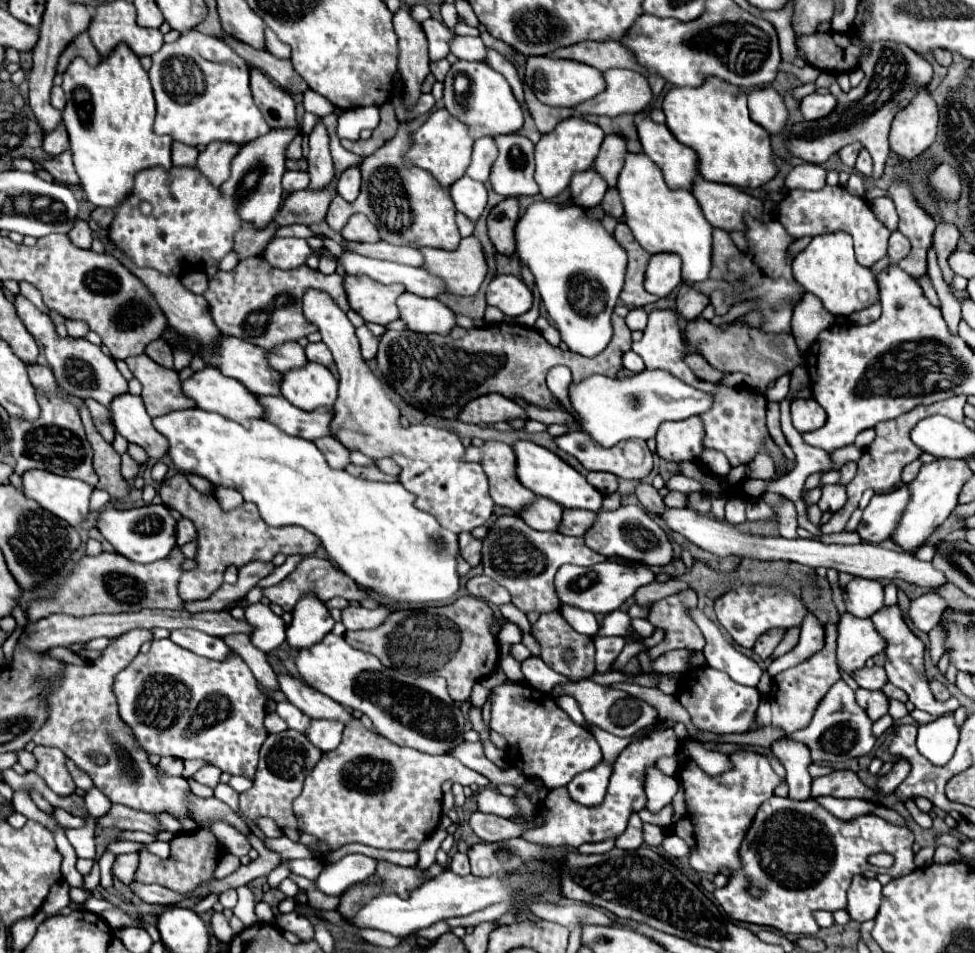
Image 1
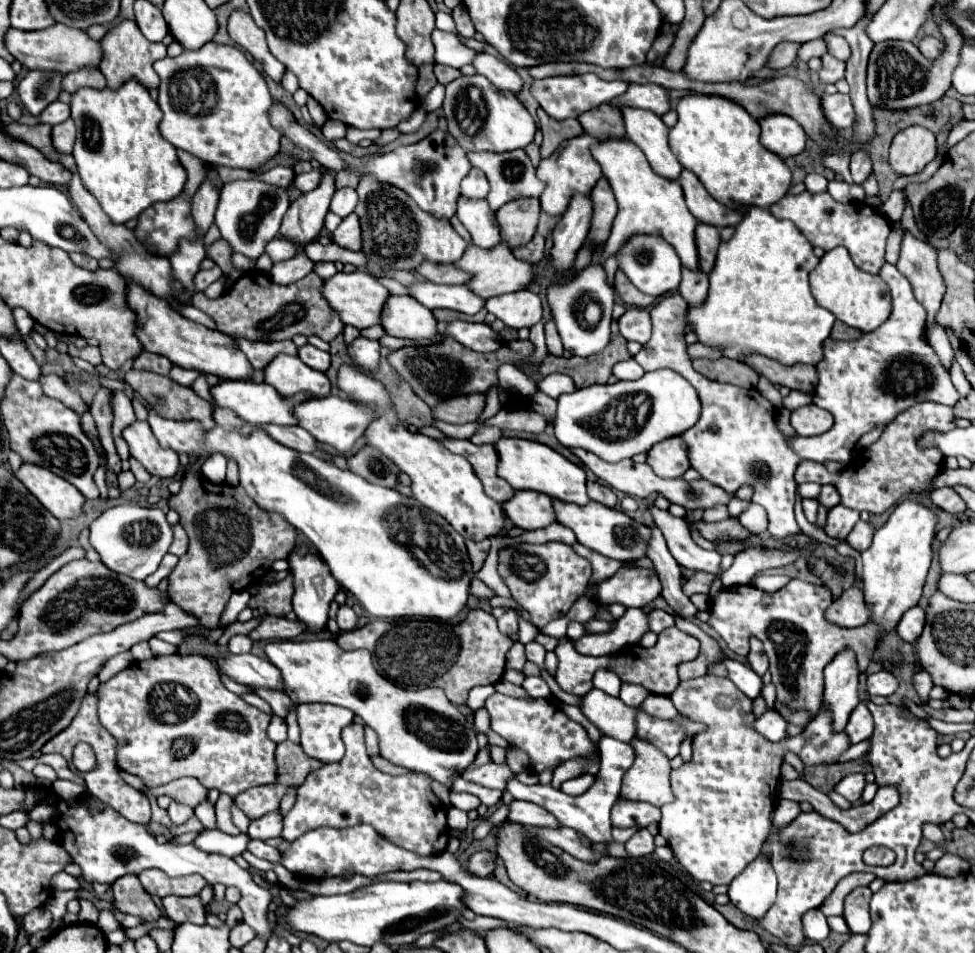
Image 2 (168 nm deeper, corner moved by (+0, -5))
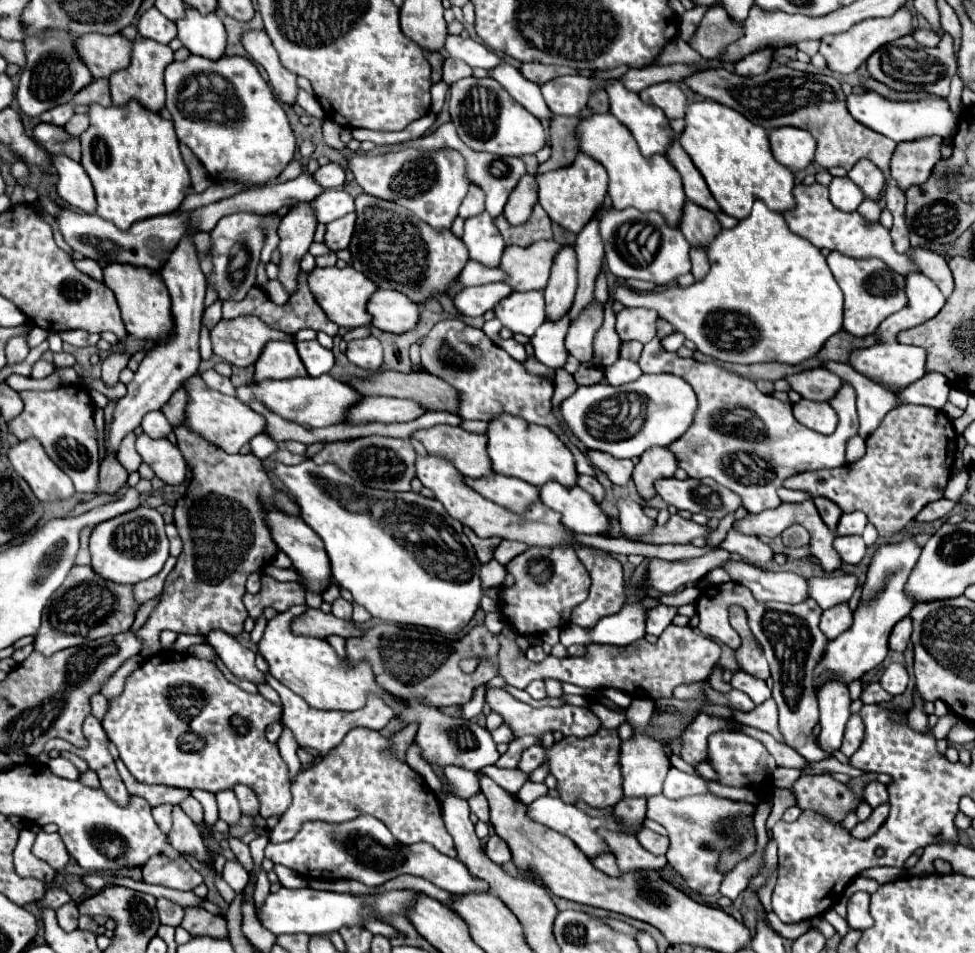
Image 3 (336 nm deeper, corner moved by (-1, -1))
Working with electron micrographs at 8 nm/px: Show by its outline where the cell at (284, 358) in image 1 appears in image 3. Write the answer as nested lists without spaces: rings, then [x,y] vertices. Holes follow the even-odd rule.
[[[257,317],[221,319],[211,329],[213,353],[237,367],[253,365],[267,341],[293,341],[291,335],[269,329]]]

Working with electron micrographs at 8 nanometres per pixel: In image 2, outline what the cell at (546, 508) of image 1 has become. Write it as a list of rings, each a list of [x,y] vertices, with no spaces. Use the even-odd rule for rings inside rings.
[[[514,491],[512,499],[504,501],[502,509],[516,527],[526,531],[548,527],[550,523],[554,523],[552,499],[538,491]]]

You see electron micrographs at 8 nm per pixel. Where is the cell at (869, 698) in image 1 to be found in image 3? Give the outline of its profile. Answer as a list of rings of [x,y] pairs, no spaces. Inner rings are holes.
[[[855,713],[855,715],[851,715],[851,719],[847,723],[843,745],[841,745],[841,753],[845,757],[851,757],[859,749],[859,745],[863,741],[863,735],[865,735],[865,723],[861,723],[861,715]]]

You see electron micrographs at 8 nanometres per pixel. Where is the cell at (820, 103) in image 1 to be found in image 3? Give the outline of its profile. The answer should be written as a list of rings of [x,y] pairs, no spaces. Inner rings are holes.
[[[867,91],[863,95],[847,95],[847,109],[855,121],[893,139],[895,143],[913,141],[927,135],[939,135],[945,141],[949,141],[957,133],[957,119],[949,111],[947,99],[923,99],[913,103],[901,103],[901,101],[889,101],[875,91]]]

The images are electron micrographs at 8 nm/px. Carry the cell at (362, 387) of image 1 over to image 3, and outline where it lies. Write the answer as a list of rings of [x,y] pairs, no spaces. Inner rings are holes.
[[[417,455],[415,469],[417,469],[417,477],[421,479],[423,487],[429,487],[433,491],[435,499],[439,499],[443,503],[445,511],[453,519],[467,525],[481,539],[501,537],[501,539],[523,541],[531,547],[555,547],[555,545],[563,545],[563,543],[575,545],[575,541],[571,539],[571,531],[561,527],[559,515],[555,511],[549,511],[543,503],[529,507],[523,515],[517,515],[517,513],[493,503],[491,499],[485,499],[477,491],[473,491],[465,483],[465,477],[461,475],[461,471],[457,471],[457,467],[453,467],[453,463],[449,463],[449,459],[439,457],[439,455],[425,455],[425,457]]]

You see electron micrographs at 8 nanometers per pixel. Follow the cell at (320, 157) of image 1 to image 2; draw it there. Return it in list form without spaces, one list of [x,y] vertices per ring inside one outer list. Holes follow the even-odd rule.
[[[324,169],[324,179],[320,187],[300,195],[288,207],[280,225],[280,237],[288,239],[296,247],[314,241],[322,231],[322,223],[328,213],[328,203],[332,199],[332,193],[334,193],[334,179]]]

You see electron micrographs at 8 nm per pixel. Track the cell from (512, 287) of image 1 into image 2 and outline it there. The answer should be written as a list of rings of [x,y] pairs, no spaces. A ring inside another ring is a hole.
[[[528,289],[490,297],[486,301],[486,309],[512,329],[530,329],[542,319],[542,301],[536,293]]]

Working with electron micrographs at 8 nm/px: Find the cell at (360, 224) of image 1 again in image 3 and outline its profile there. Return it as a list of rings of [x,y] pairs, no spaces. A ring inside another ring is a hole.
[[[349,213],[341,219],[335,219],[333,223],[327,225],[327,233],[325,233],[325,243],[333,249],[347,249],[351,243],[351,235],[353,235],[353,227],[355,227],[355,213]]]

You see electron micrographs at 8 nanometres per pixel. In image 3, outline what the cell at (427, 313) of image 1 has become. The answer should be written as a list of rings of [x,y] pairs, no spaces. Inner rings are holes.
[[[377,289],[371,295],[367,303],[367,311],[373,317],[371,325],[389,333],[413,331],[421,315],[419,305],[413,303],[407,295],[401,295],[399,291],[385,291],[385,289]]]

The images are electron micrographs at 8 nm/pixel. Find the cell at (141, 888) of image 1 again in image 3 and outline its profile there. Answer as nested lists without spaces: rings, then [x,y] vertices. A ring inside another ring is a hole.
[[[185,907],[185,917],[181,927],[187,929],[193,937],[195,935],[213,935],[213,937],[227,937],[227,921],[225,917],[211,915],[203,907]]]

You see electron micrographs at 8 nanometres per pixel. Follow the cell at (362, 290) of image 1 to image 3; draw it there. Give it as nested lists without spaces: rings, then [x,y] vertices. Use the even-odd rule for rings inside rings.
[[[347,265],[345,269],[337,269],[337,267],[319,269],[319,267],[315,267],[309,273],[309,287],[311,287],[313,297],[321,305],[321,309],[327,313],[327,317],[333,323],[337,323],[339,327],[355,329],[355,327],[371,323],[371,315],[367,313],[367,303],[369,303],[371,295],[377,291],[377,285],[369,277],[355,271],[351,265]]]

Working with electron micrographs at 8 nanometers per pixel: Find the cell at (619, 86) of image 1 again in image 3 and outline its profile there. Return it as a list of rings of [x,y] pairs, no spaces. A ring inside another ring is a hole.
[[[675,81],[649,85],[647,89],[643,89],[639,93],[639,97],[645,103],[663,109],[667,119],[675,119],[675,117],[683,117],[685,115],[687,97],[685,97],[685,93],[679,89],[679,85]]]

